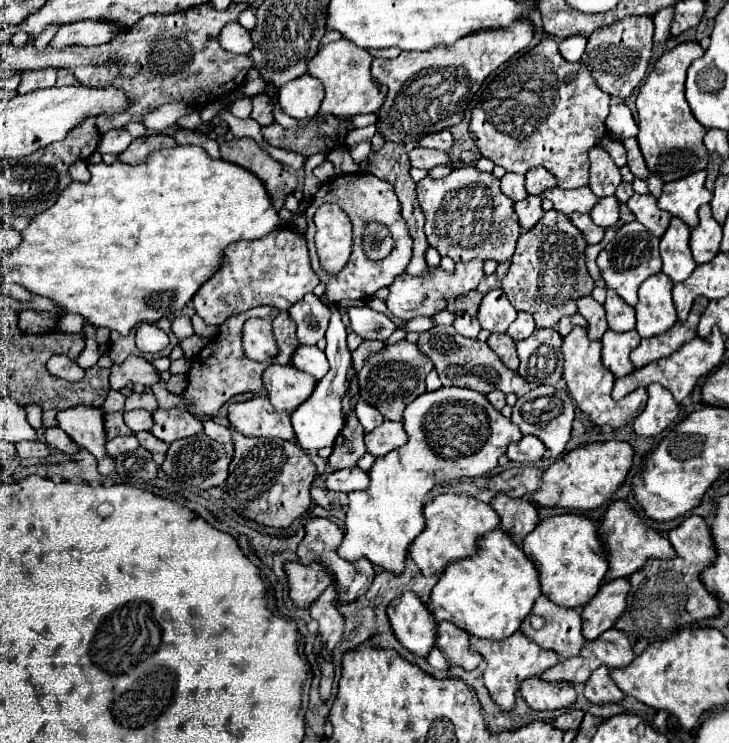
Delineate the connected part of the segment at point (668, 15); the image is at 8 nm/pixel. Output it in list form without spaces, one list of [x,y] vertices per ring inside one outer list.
[[[663,8],[655,18],[655,34],[653,34],[653,42],[657,44],[665,44],[667,38],[669,38],[669,24],[671,24],[671,18],[673,18],[673,8]]]

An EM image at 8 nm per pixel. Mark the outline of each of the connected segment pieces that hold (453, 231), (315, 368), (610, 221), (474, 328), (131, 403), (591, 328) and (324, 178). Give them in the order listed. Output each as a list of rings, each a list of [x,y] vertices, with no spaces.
[[[465,166],[465,168],[455,168],[449,176],[441,180],[433,180],[427,176],[417,182],[417,198],[427,218],[425,236],[429,240],[429,246],[437,248],[441,256],[451,256],[455,262],[467,262],[473,258],[481,258],[481,260],[493,258],[497,262],[511,260],[517,238],[521,234],[521,226],[515,218],[513,200],[501,192],[499,180],[493,174],[479,172],[475,166]]]
[[[299,346],[293,354],[291,364],[315,378],[323,378],[323,374],[327,374],[329,370],[329,362],[317,346]]]
[[[613,196],[601,198],[601,202],[591,212],[591,220],[601,228],[615,226],[617,220],[619,220],[619,204],[617,204],[617,200]]]
[[[457,312],[457,318],[455,318],[453,326],[461,336],[467,336],[467,338],[477,338],[477,334],[481,330],[477,318],[471,318],[467,312]]]
[[[133,392],[125,402],[125,410],[135,410],[135,408],[143,408],[149,412],[157,410],[157,400],[155,400],[153,392],[143,392],[143,394]]]
[[[583,296],[579,302],[579,314],[587,320],[587,336],[589,340],[601,340],[601,336],[605,334],[608,329],[608,323],[606,320],[605,308],[595,302],[591,296]]]
[[[325,160],[323,164],[319,164],[319,166],[313,170],[313,174],[315,174],[317,180],[323,184],[323,182],[329,182],[329,180],[335,176],[335,168],[333,168],[333,164],[331,164],[329,160]]]

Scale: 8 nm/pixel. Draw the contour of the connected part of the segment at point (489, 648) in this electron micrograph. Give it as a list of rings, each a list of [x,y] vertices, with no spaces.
[[[515,632],[513,636],[499,640],[499,642],[491,642],[491,640],[483,640],[483,638],[471,638],[469,648],[471,648],[471,652],[481,654],[483,660],[487,662],[487,668],[483,672],[483,682],[485,682],[485,688],[489,690],[489,694],[491,694],[491,700],[503,712],[513,710],[515,694],[517,694],[517,688],[523,680],[533,678],[533,676],[541,676],[547,668],[551,668],[559,662],[559,656],[555,652],[541,650],[533,640],[523,636],[521,632]]]

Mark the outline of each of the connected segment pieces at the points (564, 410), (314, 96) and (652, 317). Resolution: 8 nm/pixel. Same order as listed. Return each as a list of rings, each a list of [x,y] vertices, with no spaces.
[[[537,386],[525,396],[517,398],[513,406],[513,416],[511,422],[521,428],[521,434],[533,434],[537,436],[547,450],[551,452],[553,458],[563,454],[569,436],[571,436],[571,424],[575,418],[575,404],[565,388],[553,388],[553,386]]]
[[[303,74],[279,88],[279,104],[283,112],[297,120],[317,116],[323,96],[323,84],[309,74]]]
[[[655,274],[639,286],[637,312],[637,332],[641,338],[651,338],[661,332],[667,332],[677,322],[675,304],[671,298],[673,282],[663,274]]]

